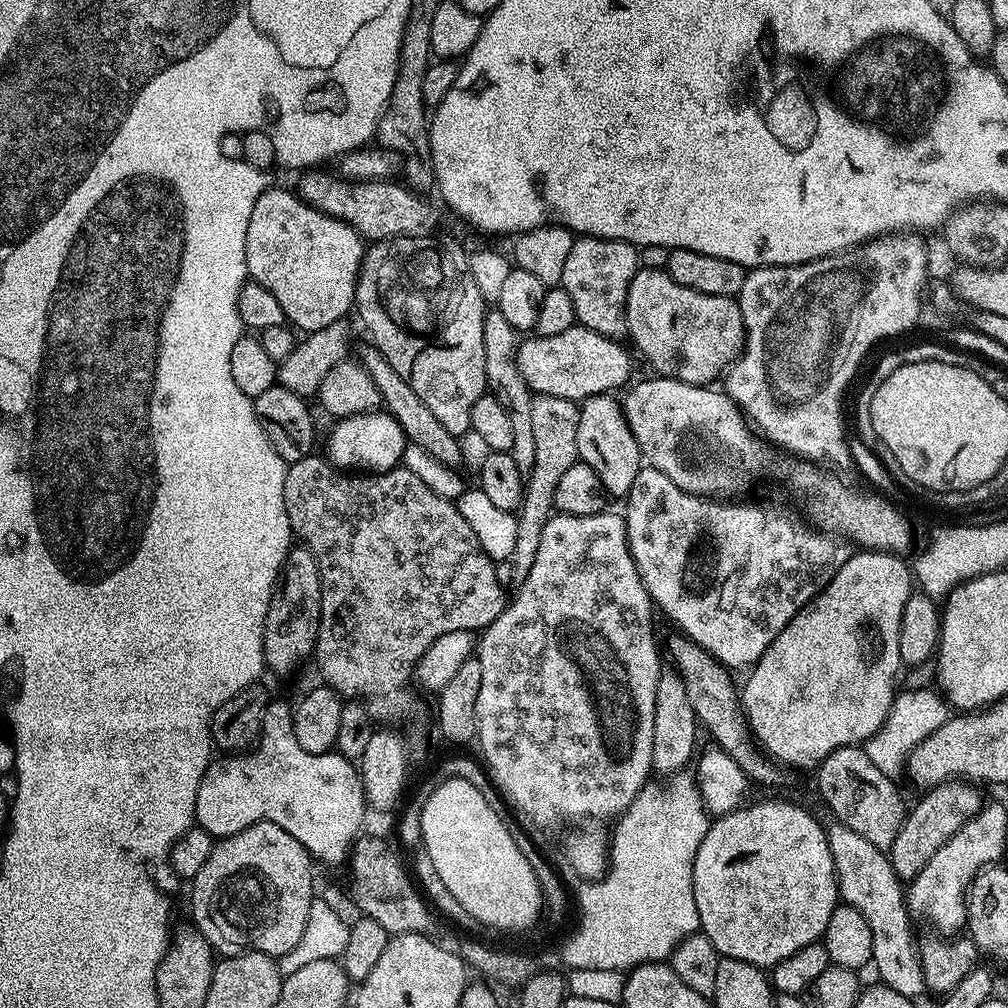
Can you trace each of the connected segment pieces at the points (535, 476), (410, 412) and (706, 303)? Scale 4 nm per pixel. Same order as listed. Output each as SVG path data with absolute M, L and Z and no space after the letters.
M539 394L532 397L530 419L534 426L534 466L526 477L524 500L516 516L517 537L511 556L513 585L526 582L526 574L530 574L530 566L534 566L534 557L538 554L538 542L542 542L542 530L546 530L546 522L554 512L554 490L558 490L562 474L578 463L579 417L580 409L575 400Z
M367 347L361 350L360 356L358 355L358 363L364 367L366 374L370 374L374 386L378 386L383 407L389 416L396 419L398 426L402 426L405 441L414 446L422 446L422 450L426 450L430 458L442 462L447 468L459 469L464 460L464 452L460 449L461 441L458 437L450 434L450 430L446 430L446 426L438 422L438 417L427 408L426 402L422 402L422 398L418 398L414 390L410 390L410 382L401 378L398 370L394 370L394 366L386 362L386 358L376 347Z
M640 268L634 274L634 278L630 282L630 290L626 294L626 322L628 323L627 339L632 339L636 343L635 351L648 359L648 364L653 368L653 373L667 376L670 380L681 380L687 384L699 384L708 386L713 383L712 379L719 377L721 373L727 369L733 360L739 357L744 347L744 319L742 318L742 310L739 303L731 296L719 296L718 294L702 294L702 290L690 290L686 286L678 286L678 282L674 282L674 278L668 276L667 271L658 268Z

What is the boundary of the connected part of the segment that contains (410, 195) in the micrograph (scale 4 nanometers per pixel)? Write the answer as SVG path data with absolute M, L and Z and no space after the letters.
M308 170L303 173L298 187L298 195L319 212L346 222L365 241L390 240L393 236L422 236L437 231L436 223L440 212L421 193L394 183L391 179L383 180L348 180L339 175L324 172L328 170Z

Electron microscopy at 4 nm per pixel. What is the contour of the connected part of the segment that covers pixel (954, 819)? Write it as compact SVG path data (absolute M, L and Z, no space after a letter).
M963 778L948 780L945 784L939 784L927 789L924 796L916 805L907 809L902 826L898 830L898 838L894 838L894 846L886 849L888 861L894 866L894 874L901 882L911 882L918 874L922 874L926 862L934 858L934 853L940 847L946 846L954 834L966 826L982 806L980 792L975 783Z

